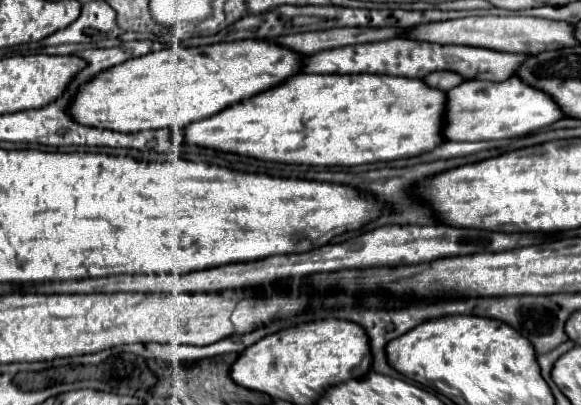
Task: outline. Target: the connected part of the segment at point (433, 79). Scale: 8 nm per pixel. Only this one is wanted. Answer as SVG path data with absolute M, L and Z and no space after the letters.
M439 70L439 72L431 72L429 76L423 78L425 84L429 84L431 88L439 88L439 90L449 90L449 88L455 88L457 84L461 84L465 78L457 72L451 72L451 70Z

